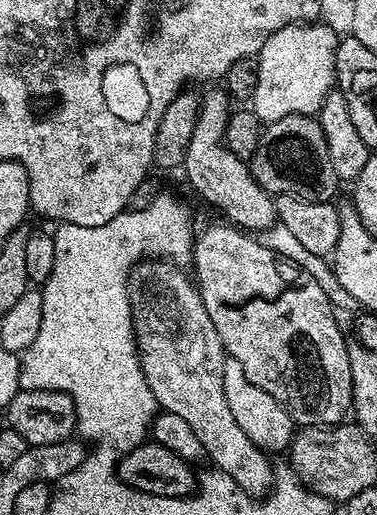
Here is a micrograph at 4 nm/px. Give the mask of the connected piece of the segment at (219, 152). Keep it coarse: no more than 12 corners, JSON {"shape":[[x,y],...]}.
{"shape":[[201,96],[182,160],[208,205],[245,231],[277,224],[273,194],[224,140],[230,98]]}

